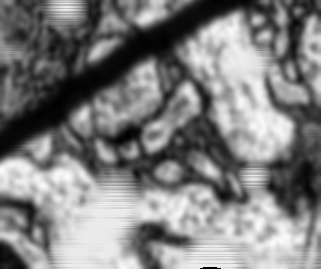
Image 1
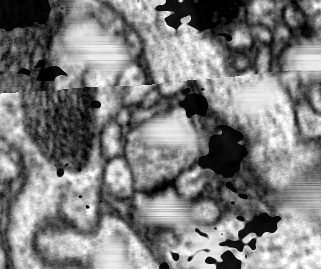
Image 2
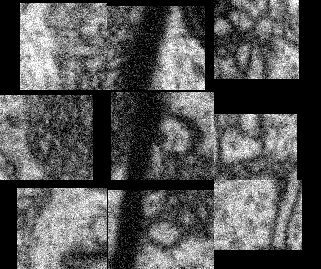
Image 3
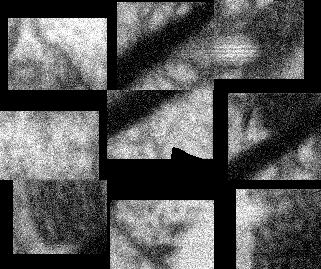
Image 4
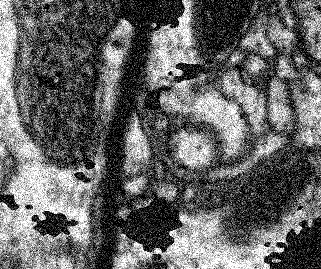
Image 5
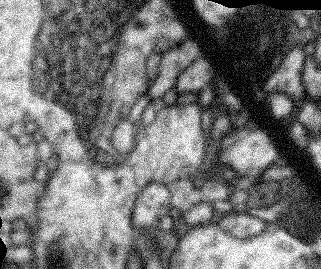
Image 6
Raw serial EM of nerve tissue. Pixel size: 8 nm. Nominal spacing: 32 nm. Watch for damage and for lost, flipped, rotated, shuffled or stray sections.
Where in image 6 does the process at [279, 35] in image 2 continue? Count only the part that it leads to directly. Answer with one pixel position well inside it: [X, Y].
[310, 115]

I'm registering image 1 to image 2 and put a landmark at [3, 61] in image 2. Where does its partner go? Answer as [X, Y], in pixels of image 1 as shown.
[27, 72]

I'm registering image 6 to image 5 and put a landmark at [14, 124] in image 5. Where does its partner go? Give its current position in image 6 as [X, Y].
[65, 123]

